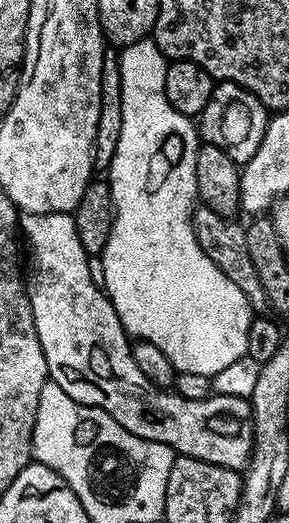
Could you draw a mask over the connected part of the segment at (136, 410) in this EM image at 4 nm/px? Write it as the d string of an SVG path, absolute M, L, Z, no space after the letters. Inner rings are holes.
M27 212L21 217L20 232L24 237L24 248L30 251L30 268L25 269L24 279L26 282L26 293L30 295L30 309L32 310L32 318L36 322L36 334L40 338L40 346L44 350L44 358L48 366L48 377L56 386L60 386L60 390L64 390L64 394L68 394L68 398L72 398L78 404L84 406L92 406L107 412L112 418L116 418L116 422L120 426L124 426L124 430L128 430L132 434L136 434L136 438L146 438L152 442L160 442L164 446L168 446L179 456L191 456L192 458L200 458L200 462L212 462L216 466L224 466L235 470L245 469L250 463L250 451L254 445L254 427L252 426L252 410L250 409L250 401L244 397L228 397L211 394L200 398L199 400L185 400L183 396L179 396L177 391L158 388L144 376L143 371L137 366L133 360L131 352L132 340L128 335L125 326L120 322L120 318L116 314L116 310L112 306L109 296L100 287L99 284L92 280L88 272L89 255L86 254L83 246L80 244L79 235L76 232L76 222L73 215L68 212Z

